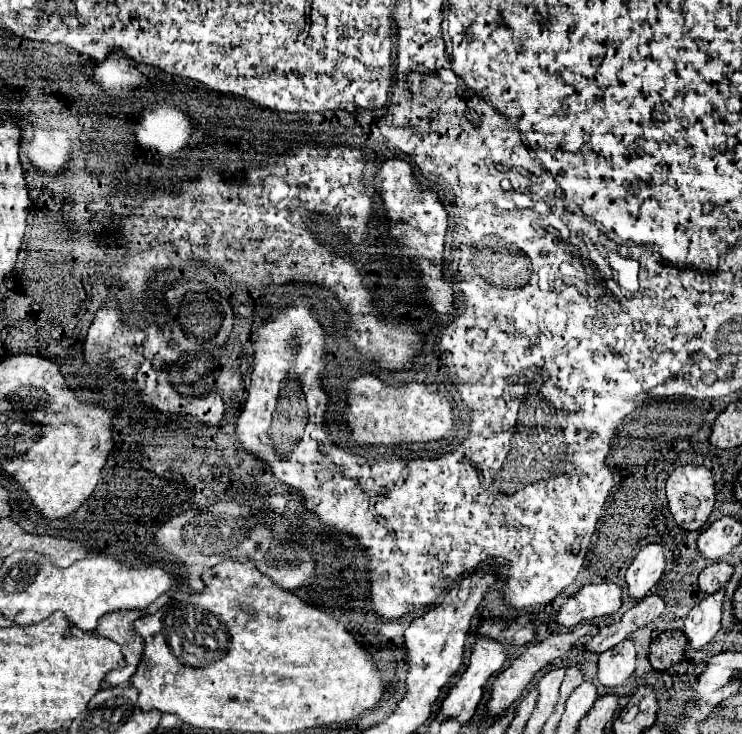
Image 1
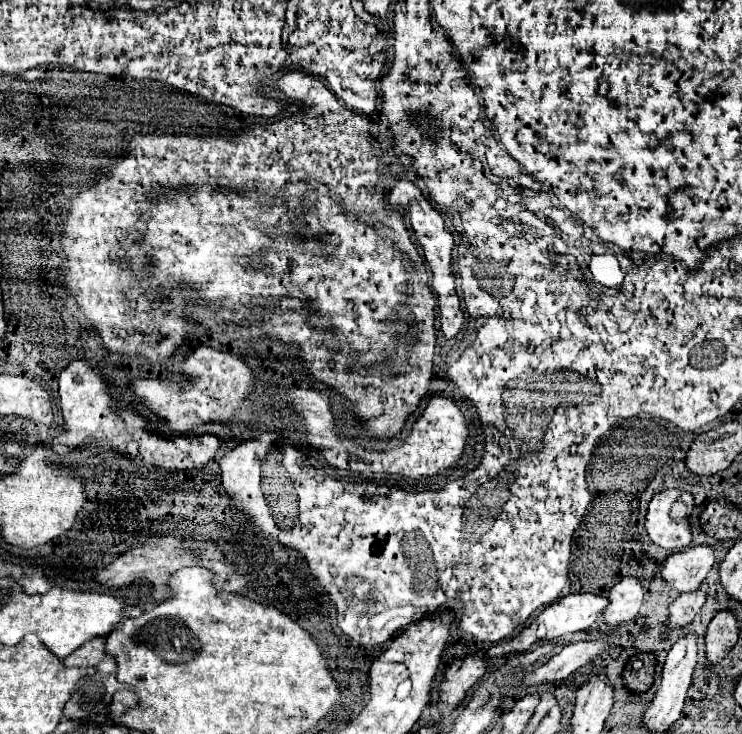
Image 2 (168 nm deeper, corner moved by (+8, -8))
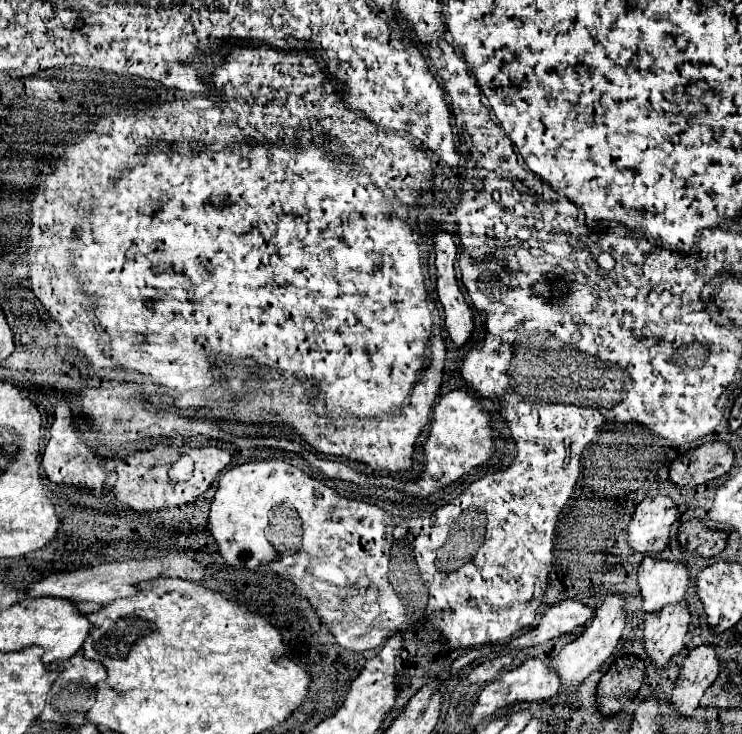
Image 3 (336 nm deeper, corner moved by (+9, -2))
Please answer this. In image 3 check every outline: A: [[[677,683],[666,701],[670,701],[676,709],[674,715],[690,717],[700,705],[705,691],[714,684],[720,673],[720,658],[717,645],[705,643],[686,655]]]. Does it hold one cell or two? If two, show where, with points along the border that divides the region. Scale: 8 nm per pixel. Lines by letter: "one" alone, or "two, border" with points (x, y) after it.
A: one

